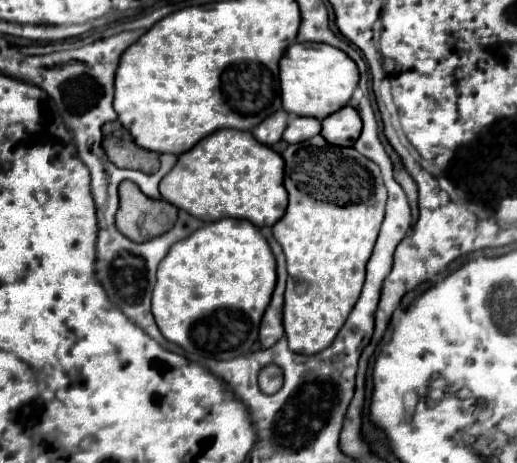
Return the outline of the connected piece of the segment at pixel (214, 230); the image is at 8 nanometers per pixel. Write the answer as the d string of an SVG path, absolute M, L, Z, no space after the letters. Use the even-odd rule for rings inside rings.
M219 219L203 225L189 237L177 241L157 269L157 285L153 289L151 309L157 327L163 337L171 343L181 345L185 351L215 357L233 359L239 355L249 355L255 341L261 317L271 301L275 289L275 257L263 237L263 233L249 221L243 219Z

